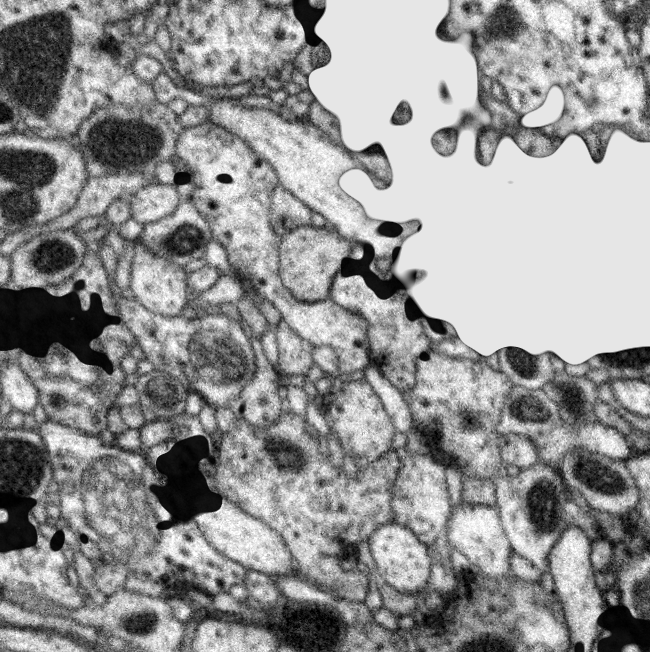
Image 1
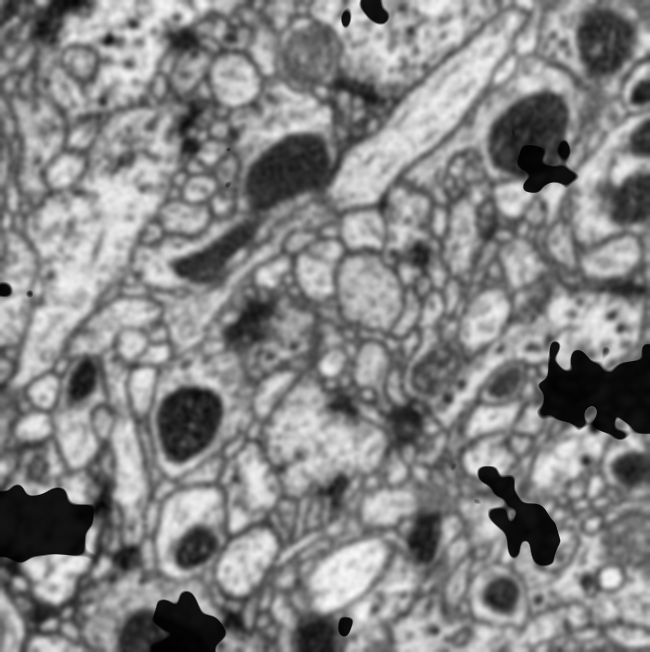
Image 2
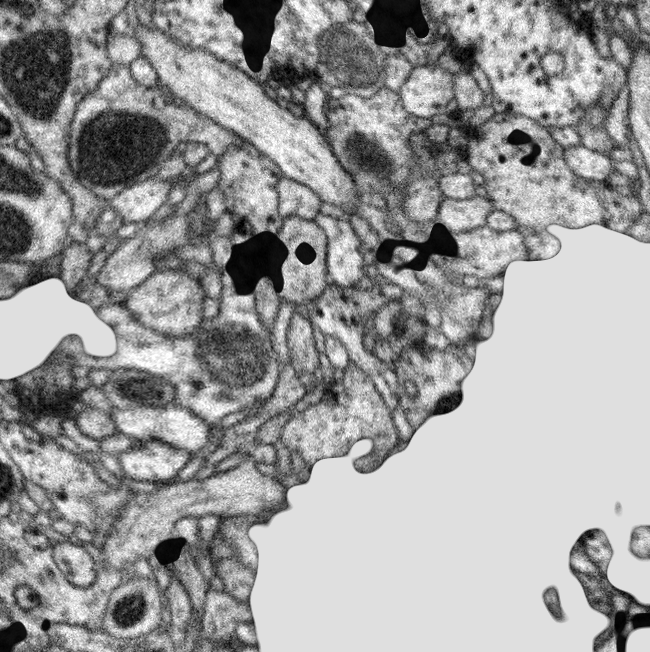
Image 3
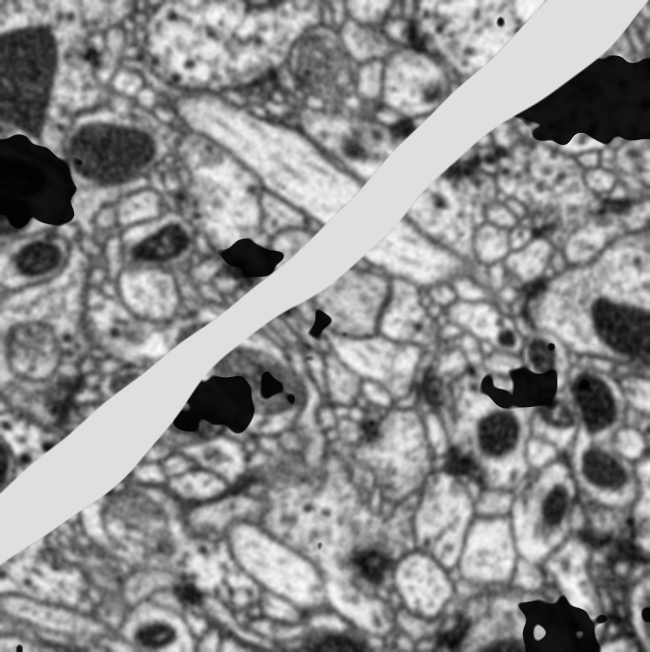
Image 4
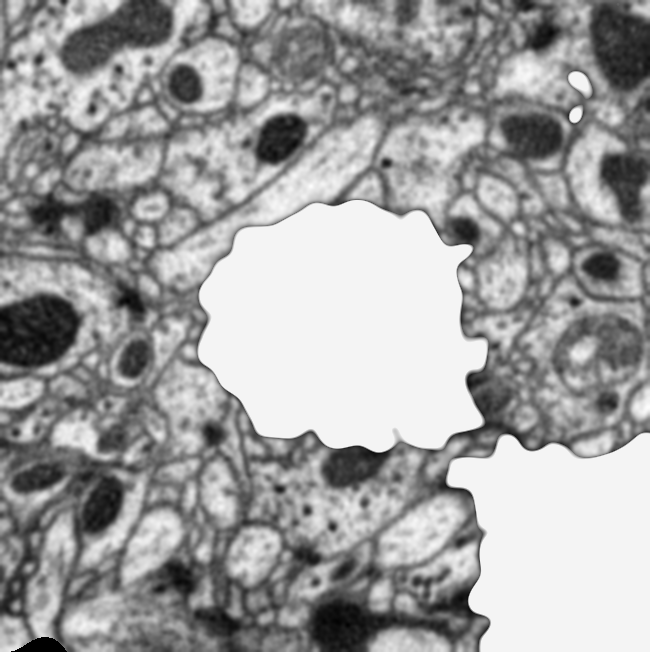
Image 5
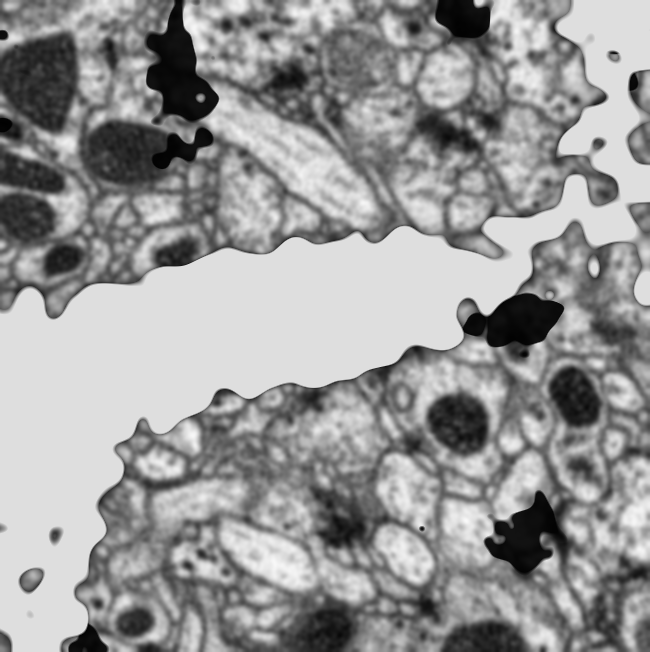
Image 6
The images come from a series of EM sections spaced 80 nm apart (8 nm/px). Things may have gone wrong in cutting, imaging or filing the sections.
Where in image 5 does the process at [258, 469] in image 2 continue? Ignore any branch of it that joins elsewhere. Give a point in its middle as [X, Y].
[223, 497]

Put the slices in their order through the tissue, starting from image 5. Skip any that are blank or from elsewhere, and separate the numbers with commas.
5, 1, 4, 6, 3, 2

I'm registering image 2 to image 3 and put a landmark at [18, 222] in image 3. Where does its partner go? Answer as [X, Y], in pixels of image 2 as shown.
[618, 191]

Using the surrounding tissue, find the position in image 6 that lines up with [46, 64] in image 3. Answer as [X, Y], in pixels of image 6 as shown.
[49, 77]

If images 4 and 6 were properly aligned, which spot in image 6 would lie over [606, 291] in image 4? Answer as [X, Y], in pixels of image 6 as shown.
[606, 292]

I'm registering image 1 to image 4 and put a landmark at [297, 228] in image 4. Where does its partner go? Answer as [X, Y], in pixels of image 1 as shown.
[304, 228]

